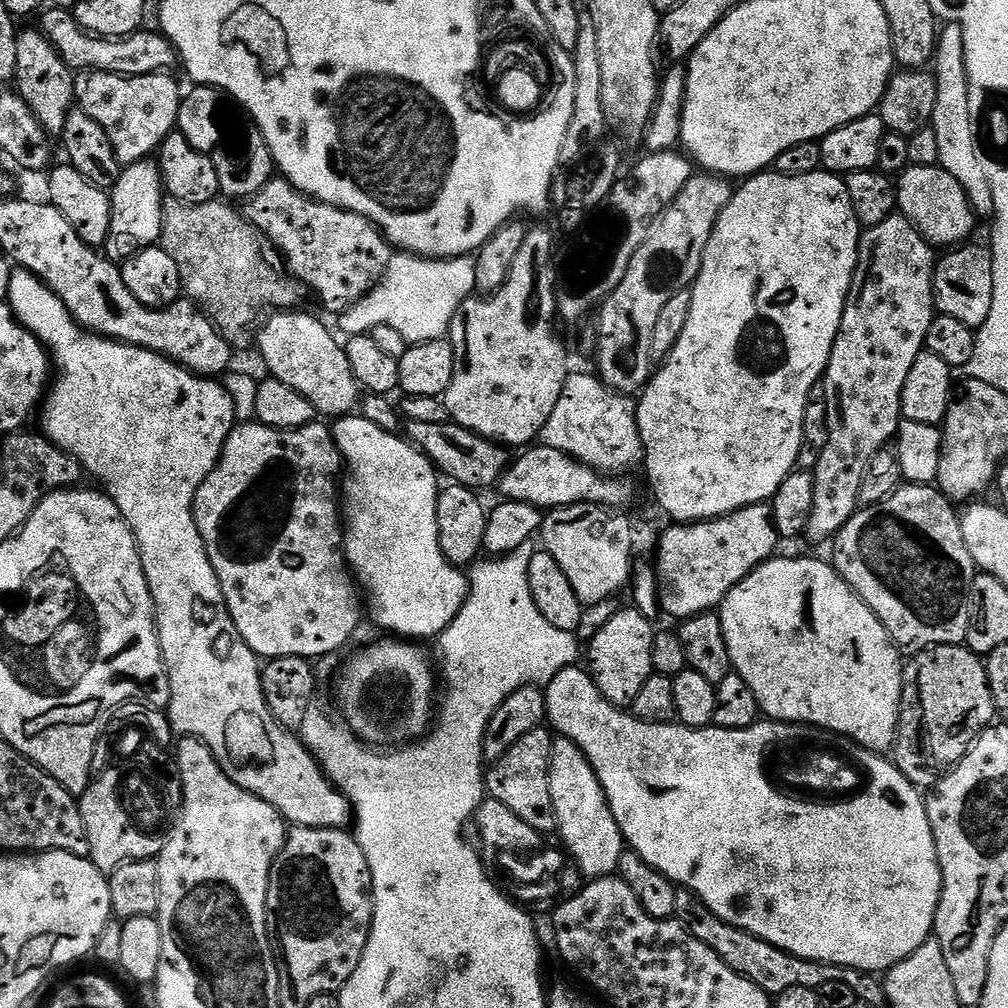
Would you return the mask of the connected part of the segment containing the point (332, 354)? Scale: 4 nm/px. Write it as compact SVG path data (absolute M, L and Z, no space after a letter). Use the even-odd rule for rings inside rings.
M280 310L265 322L260 332L260 356L268 367L267 375L278 382L286 382L290 390L298 390L298 394L309 400L321 417L339 418L355 413L362 399L362 389L350 370L350 358L346 358L343 343L332 337L331 330L322 321L300 311Z

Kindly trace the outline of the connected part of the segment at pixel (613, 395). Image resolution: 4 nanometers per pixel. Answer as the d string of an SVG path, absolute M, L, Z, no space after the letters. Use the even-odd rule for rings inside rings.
M571 371L563 383L562 395L551 411L546 425L538 433L543 448L561 450L597 472L621 475L643 457L641 434L637 424L637 401L604 385L593 373Z

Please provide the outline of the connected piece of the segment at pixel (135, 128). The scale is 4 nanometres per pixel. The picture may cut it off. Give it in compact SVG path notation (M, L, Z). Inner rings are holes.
M76 72L75 77L76 104L106 130L106 138L110 138L110 146L114 146L116 161L121 166L149 159L176 128L182 91L176 85L175 75L155 72L145 76L115 76L109 72Z

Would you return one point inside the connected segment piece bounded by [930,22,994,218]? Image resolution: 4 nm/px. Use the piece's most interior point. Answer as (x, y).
(952, 120)

